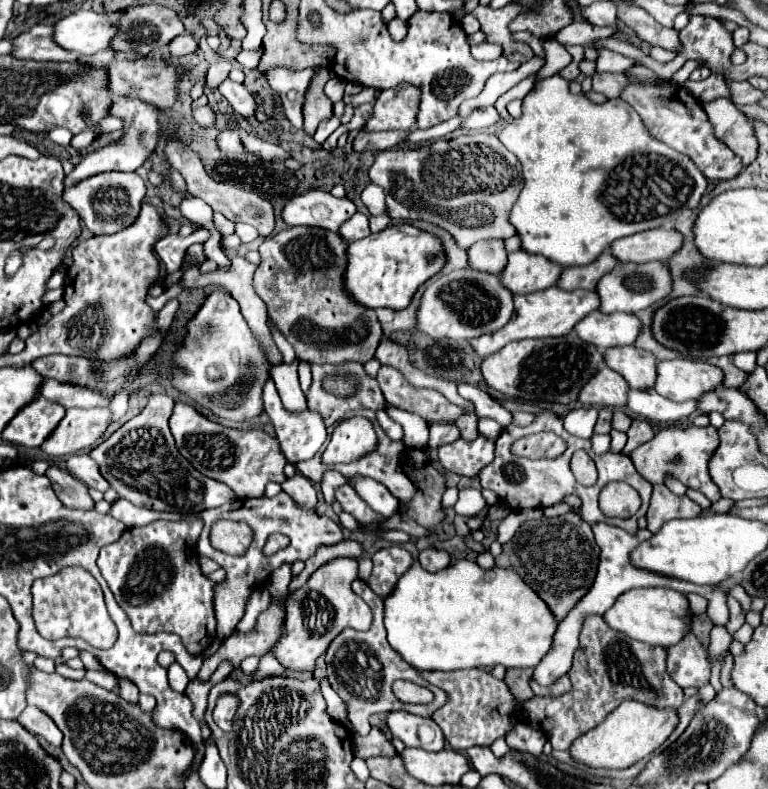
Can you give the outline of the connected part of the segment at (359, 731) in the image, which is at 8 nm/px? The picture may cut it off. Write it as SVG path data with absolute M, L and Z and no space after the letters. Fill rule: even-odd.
M355 580L353 582L353 592L359 594L363 600L367 600L371 612L373 612L373 624L367 632L359 632L353 628L345 628L329 646L325 660L327 660L327 676L329 676L329 684L333 686L333 690L345 700L347 708L349 708L349 720L353 724L353 730L357 736L365 736L371 730L369 724L369 716L375 712L395 712L395 710L405 710L411 714L419 714L419 716L431 716L433 710L437 706L443 706L445 702L445 692L441 692L437 686L431 686L427 680L423 680L387 642L387 634L383 628L383 600L369 590L369 586L363 580ZM395 680L411 680L415 684L423 684L429 686L435 694L433 702L429 704L403 704L399 702L393 692L391 692L391 684Z

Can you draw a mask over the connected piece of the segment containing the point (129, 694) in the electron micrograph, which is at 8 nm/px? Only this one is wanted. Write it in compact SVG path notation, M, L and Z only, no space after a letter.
M119 678L119 694L121 698L125 698L127 702L137 702L139 698L139 690L133 682L129 682L127 678Z

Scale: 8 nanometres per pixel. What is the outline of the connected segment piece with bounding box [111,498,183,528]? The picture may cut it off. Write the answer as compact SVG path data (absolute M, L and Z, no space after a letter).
M117 500L113 506L111 506L111 516L121 520L127 528L133 528L133 526L145 526L153 520L179 520L183 516L179 516L177 512L153 512L153 510L145 510L145 508L139 508L139 506L133 506L129 500Z

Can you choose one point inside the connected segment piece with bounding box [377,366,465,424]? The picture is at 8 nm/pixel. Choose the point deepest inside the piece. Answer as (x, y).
(429, 404)

